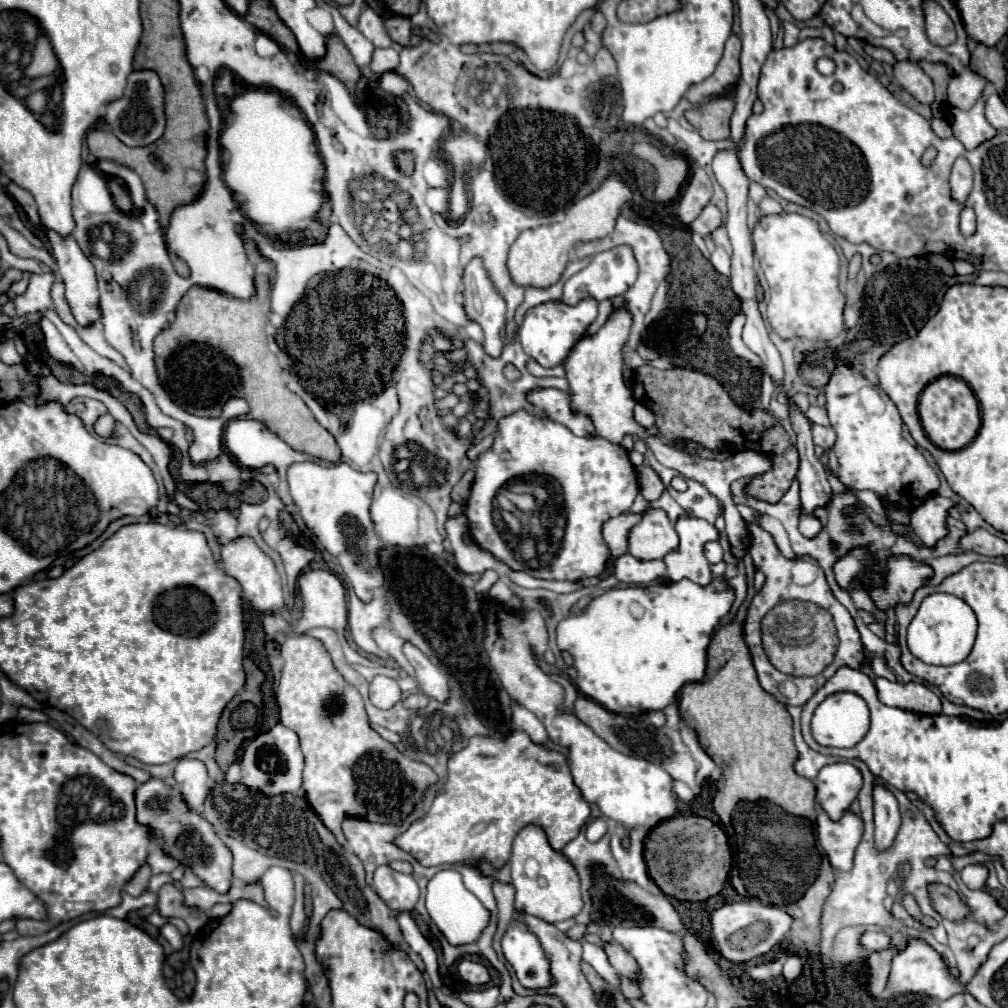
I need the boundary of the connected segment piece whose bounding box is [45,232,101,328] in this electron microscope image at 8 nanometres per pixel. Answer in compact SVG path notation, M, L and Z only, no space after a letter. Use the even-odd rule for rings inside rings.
M45 232L51 244L51 252L57 260L57 268L59 268L59 276L65 282L65 300L71 308L71 314L75 316L75 320L87 328L95 322L101 320L101 308L99 308L99 286L97 286L97 278L95 278L95 268L91 264L91 260L81 252L81 248L77 246L75 238L61 238L55 232Z

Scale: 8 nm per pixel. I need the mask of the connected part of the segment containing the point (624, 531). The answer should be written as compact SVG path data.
M643 512L639 514L621 514L615 516L611 520L607 520L607 524L603 526L603 538L611 550L611 556L623 556L627 552L627 542L629 542L629 532L635 524L639 524Z

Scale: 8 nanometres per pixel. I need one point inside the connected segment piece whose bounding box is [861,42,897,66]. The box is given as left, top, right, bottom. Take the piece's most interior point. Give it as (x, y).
(883, 55)

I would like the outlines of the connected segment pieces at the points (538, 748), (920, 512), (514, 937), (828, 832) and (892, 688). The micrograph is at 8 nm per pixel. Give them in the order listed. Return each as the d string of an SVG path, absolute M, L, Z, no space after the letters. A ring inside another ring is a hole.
M513 728L513 730L511 730L509 734L505 734L505 736L473 736L473 738L469 740L467 748L463 748L463 750L457 752L455 756L451 756L451 760L449 760L449 776L447 776L447 780L445 780L441 792L437 792L431 810L427 812L427 816L423 816L423 820L415 822L415 824L413 824L405 834L401 834L395 842L397 842L403 850L407 850L411 856L415 856L423 866L439 866L439 864L455 864L455 862L477 862L477 864L489 862L489 864L493 864L493 866L503 866L503 864L509 860L511 842L513 842L513 838L517 836L517 832L519 832L523 826L527 826L527 824L539 824L539 826L547 832L547 838L551 840L551 846L553 846L555 850L561 850L569 840L573 840L573 838L581 832L581 828L589 822L589 818L591 818L591 806L589 806L589 802L583 798L581 790L579 790L579 788L575 786L575 782L573 782L573 776L571 776L571 770L569 770L569 758L567 758L565 754L561 754L561 752L555 752L555 750L547 748L545 744L535 744L533 740L529 740L529 736L527 736L523 730Z
M939 494L923 500L923 504L919 504L911 512L911 530L913 530L913 534L917 534L923 544L933 546L939 538L943 538L947 534L945 516L947 516L947 510L953 504L955 504L953 500L943 498Z
M521 924L509 928L503 936L503 956L513 966L519 982L525 988L543 988L551 984L549 962L539 946L539 940Z
M819 810L817 816L819 844L829 856L829 862L835 870L851 870L853 856L863 836L863 820L847 812L839 822L831 822L829 816Z
M885 678L875 680L875 688L879 694L879 700L887 706L911 710L917 714L939 714L941 702L939 698L923 684L919 682L889 682Z

